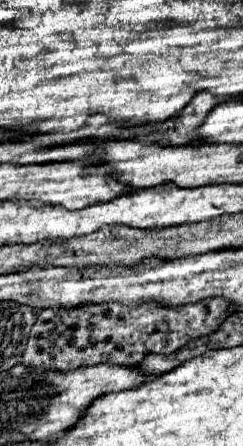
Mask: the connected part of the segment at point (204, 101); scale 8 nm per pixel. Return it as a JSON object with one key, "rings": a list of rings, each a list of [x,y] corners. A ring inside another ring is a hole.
{"rings":[[[202,90],[202,92],[198,92],[194,98],[192,98],[192,102],[182,110],[184,114],[192,114],[192,112],[210,112],[210,108],[214,108],[218,104],[218,100],[210,94],[210,92],[206,92],[206,90]]]}

